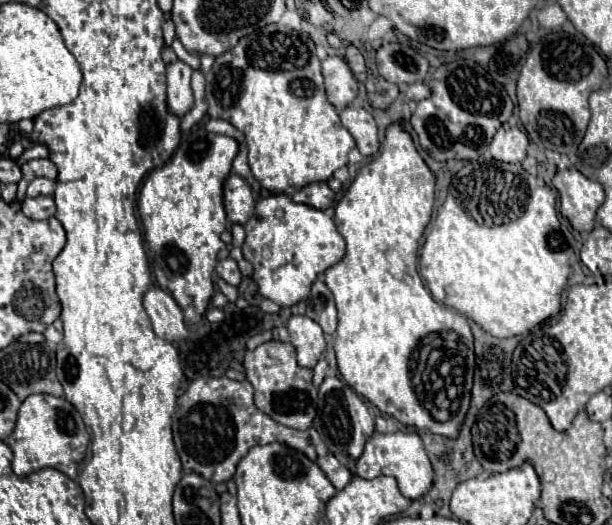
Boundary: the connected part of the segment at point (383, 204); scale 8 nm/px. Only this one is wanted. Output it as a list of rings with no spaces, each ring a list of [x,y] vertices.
[[[391,125],[387,129],[381,153],[371,163],[361,167],[349,191],[343,195],[343,199],[335,207],[335,225],[347,243],[347,253],[337,265],[325,271],[325,285],[331,289],[335,297],[337,313],[339,313],[339,325],[337,325],[333,349],[337,355],[339,373],[347,381],[347,385],[357,395],[373,403],[381,413],[391,415],[403,425],[411,425],[417,429],[429,429],[435,435],[457,439],[461,425],[465,421],[465,415],[469,411],[469,389],[453,391],[453,393],[449,391],[449,397],[453,395],[453,403],[451,403],[453,413],[443,423],[435,421],[415,395],[411,367],[409,367],[415,347],[429,333],[455,331],[463,343],[471,345],[473,337],[475,341],[475,335],[471,335],[471,331],[473,334],[473,325],[477,323],[473,319],[465,319],[457,311],[433,299],[425,279],[419,273],[419,262],[417,273],[417,249],[419,249],[419,239],[425,231],[425,225],[431,219],[433,189],[435,189],[435,175],[429,171],[429,167],[417,153],[411,141],[411,135],[405,133],[399,125]]]

